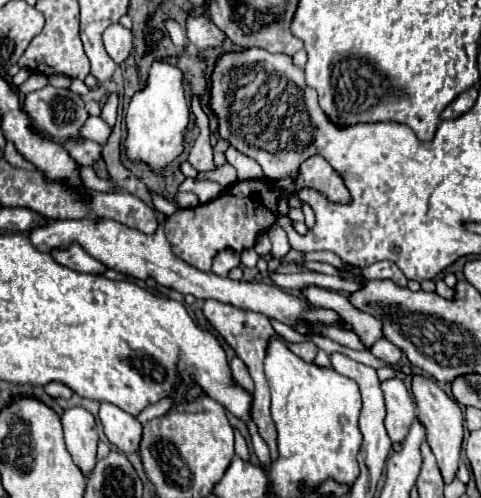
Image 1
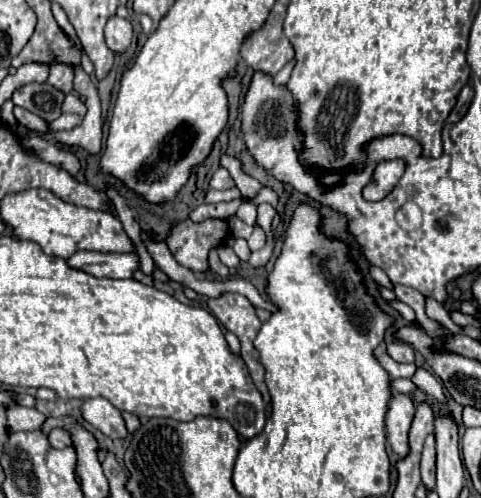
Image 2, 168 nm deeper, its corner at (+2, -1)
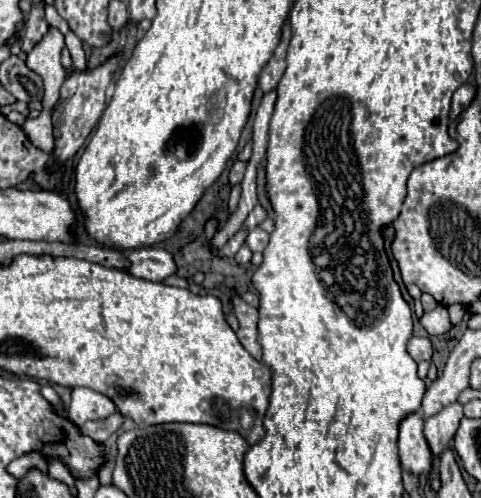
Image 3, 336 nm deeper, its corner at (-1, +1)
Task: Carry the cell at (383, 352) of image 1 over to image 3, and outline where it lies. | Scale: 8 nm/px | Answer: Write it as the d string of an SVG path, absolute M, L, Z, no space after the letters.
M410 338L408 340L408 354L420 362L432 358L432 344L428 338Z

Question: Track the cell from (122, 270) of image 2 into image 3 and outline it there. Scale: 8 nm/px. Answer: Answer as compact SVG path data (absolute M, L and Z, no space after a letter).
M136 248L128 252L130 268L124 268L134 278L144 278L152 282L162 282L166 276L176 272L172 254L164 248Z

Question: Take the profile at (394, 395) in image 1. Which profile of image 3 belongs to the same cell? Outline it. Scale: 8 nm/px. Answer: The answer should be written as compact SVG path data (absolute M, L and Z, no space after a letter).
M420 410L408 414L400 422L400 434L398 434L400 460L402 466L412 474L424 474L432 466L432 454L422 434L422 426L424 426L424 418Z

